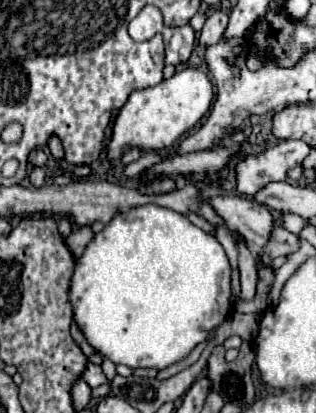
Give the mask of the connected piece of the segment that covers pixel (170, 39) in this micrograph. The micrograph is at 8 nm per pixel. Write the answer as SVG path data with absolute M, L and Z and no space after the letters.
M164 28L164 44L166 44L166 64L184 64L188 62L194 46L194 28Z

